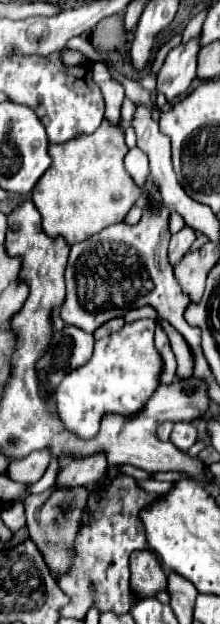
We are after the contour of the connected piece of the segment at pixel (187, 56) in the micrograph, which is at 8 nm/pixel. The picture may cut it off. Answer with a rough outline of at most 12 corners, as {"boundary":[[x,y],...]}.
{"boundary":[[201,37],[169,51],[157,73],[167,101],[181,97],[197,75]]}

